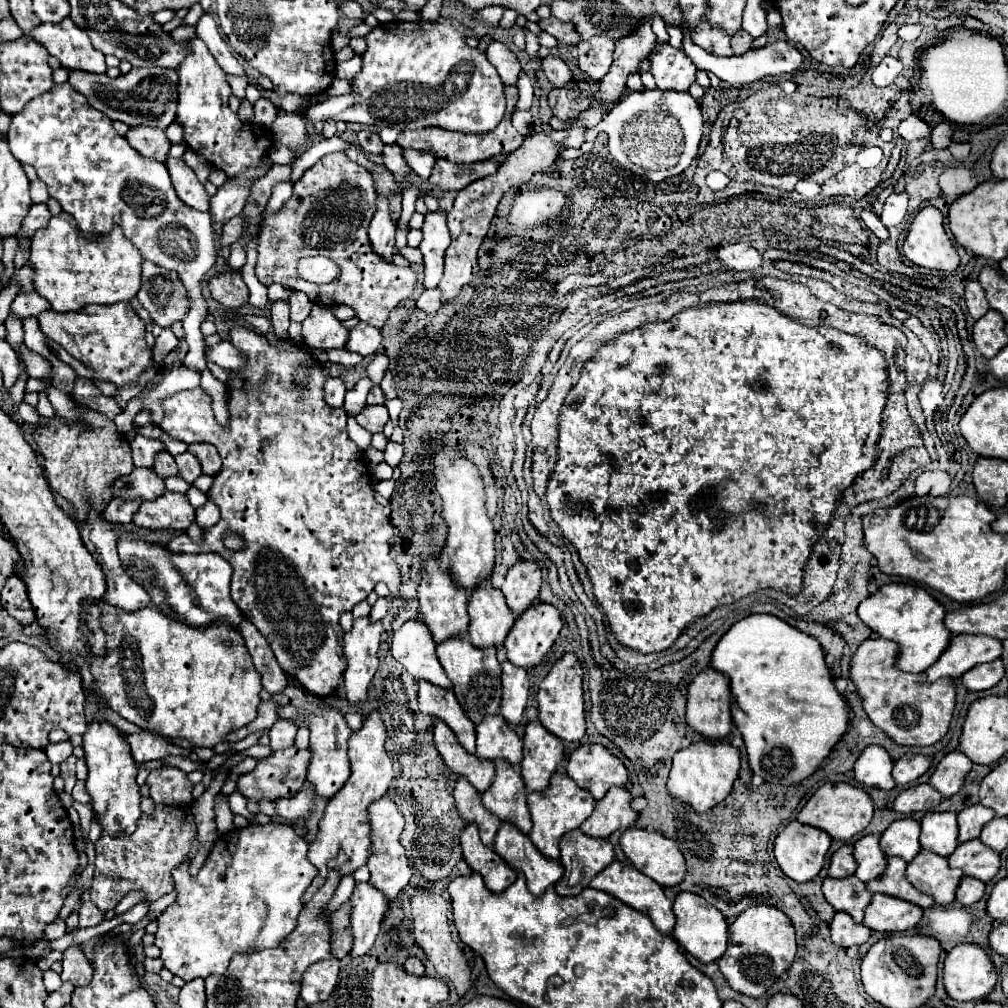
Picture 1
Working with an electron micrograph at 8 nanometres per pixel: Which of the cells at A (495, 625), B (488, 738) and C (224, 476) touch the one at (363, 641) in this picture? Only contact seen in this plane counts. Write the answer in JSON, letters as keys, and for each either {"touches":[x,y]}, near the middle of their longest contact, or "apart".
{"A":"apart","B":"apart","C":{"touches":[344,655]}}

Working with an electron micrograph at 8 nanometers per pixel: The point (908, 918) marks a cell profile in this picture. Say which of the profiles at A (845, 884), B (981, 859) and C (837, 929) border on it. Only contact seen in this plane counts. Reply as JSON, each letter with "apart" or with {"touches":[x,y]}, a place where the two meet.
{"A":{"touches":[865,907]},"B":"apart","C":{"touches":[866,926]}}

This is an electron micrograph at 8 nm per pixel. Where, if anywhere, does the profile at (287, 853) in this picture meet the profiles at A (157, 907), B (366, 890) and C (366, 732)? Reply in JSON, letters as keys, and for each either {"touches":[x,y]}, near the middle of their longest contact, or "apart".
{"A":{"touches":[168,904]},"B":"apart","C":{"touches":[316,874]}}

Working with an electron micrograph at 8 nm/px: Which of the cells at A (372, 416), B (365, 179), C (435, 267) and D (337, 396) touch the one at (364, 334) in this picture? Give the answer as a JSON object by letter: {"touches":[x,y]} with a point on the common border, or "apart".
{"A":"apart","B":{"touches":[370,324]},"C":"apart","D":"apart"}

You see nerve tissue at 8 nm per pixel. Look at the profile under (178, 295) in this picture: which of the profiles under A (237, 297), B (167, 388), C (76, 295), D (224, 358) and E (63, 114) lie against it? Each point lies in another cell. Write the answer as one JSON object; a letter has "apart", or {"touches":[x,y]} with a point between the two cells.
{"A":"apart","B":"apart","C":{"touches":[140,278]},"D":"apart","E":{"touches":[178,277]}}

